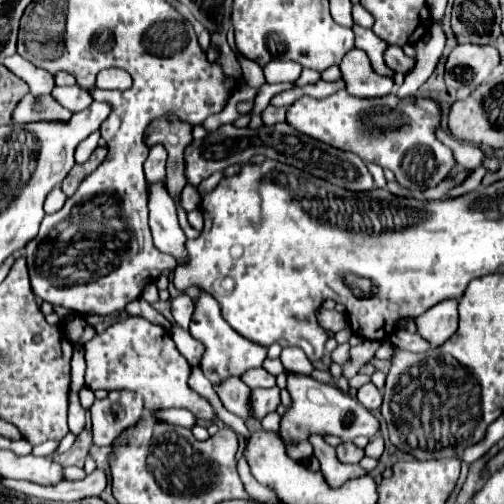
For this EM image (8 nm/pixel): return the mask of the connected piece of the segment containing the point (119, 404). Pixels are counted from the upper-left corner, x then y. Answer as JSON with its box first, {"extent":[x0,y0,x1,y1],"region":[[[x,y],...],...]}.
{"extent":[90,391,144,487],"region":[[[116,391],[116,393],[108,393],[108,397],[102,401],[96,399],[90,413],[92,413],[92,431],[94,431],[94,443],[90,455],[97,468],[106,472],[108,487],[111,486],[108,463],[108,455],[112,451],[111,443],[128,425],[134,425],[142,417],[144,401],[138,393]]]}

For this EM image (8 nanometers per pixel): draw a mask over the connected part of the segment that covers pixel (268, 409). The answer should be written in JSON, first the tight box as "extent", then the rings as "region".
{"extent":[250,387,280,419],"region":[[[278,387],[250,391],[250,409],[252,409],[254,419],[262,419],[264,415],[276,411],[278,403],[280,403],[280,389]]]}

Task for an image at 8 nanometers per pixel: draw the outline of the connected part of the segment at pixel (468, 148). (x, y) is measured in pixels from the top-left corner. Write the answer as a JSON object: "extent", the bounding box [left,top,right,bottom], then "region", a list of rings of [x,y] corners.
{"extent":[436,128,484,169],"region":[[[441,128],[436,130],[436,137],[444,145],[450,147],[456,162],[460,164],[460,166],[467,169],[480,167],[484,153],[479,147],[471,143],[459,141],[452,135],[444,132]]]}

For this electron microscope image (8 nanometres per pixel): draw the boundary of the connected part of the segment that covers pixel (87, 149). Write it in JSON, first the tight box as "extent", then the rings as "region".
{"extent":[76,133,100,164],"region":[[[92,133],[88,139],[84,139],[80,143],[80,147],[76,149],[76,163],[83,164],[88,161],[88,157],[92,155],[92,151],[98,147],[98,139],[100,139],[100,135],[98,133]]]}

